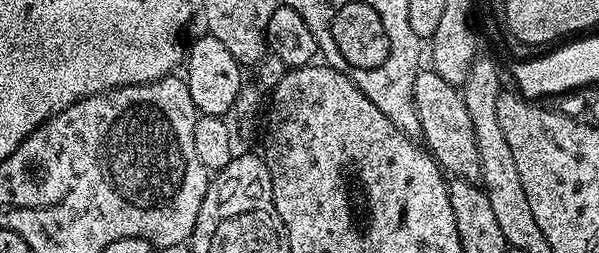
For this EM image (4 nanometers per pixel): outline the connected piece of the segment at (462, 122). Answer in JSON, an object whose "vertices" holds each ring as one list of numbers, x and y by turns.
{"vertices":[[421,70,414,78,414,106,418,110,423,147,432,153,441,169,457,180,479,181,478,142,474,138,474,122,470,122,463,91,446,82,442,74]]}

